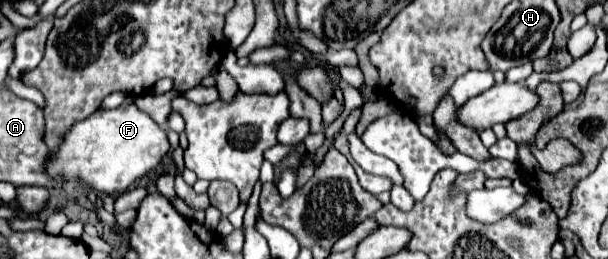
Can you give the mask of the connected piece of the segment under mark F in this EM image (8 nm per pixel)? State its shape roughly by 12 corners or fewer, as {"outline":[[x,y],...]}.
{"outline":[[127,101],[73,123],[45,171],[103,195],[161,163],[167,133]]}

